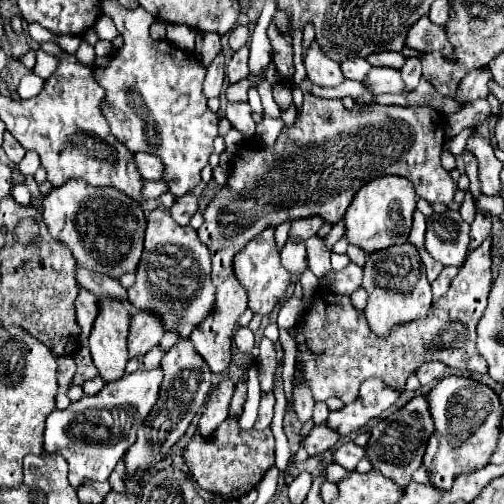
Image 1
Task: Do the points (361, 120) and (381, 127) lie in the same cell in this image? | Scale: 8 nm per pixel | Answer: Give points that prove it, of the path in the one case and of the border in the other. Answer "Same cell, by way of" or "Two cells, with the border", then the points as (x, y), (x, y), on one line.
Same cell, by way of (371, 120)

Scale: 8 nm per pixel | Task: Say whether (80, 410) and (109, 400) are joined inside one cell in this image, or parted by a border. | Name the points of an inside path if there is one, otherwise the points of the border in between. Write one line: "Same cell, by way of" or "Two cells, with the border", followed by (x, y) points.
Same cell, by way of (82, 406)

